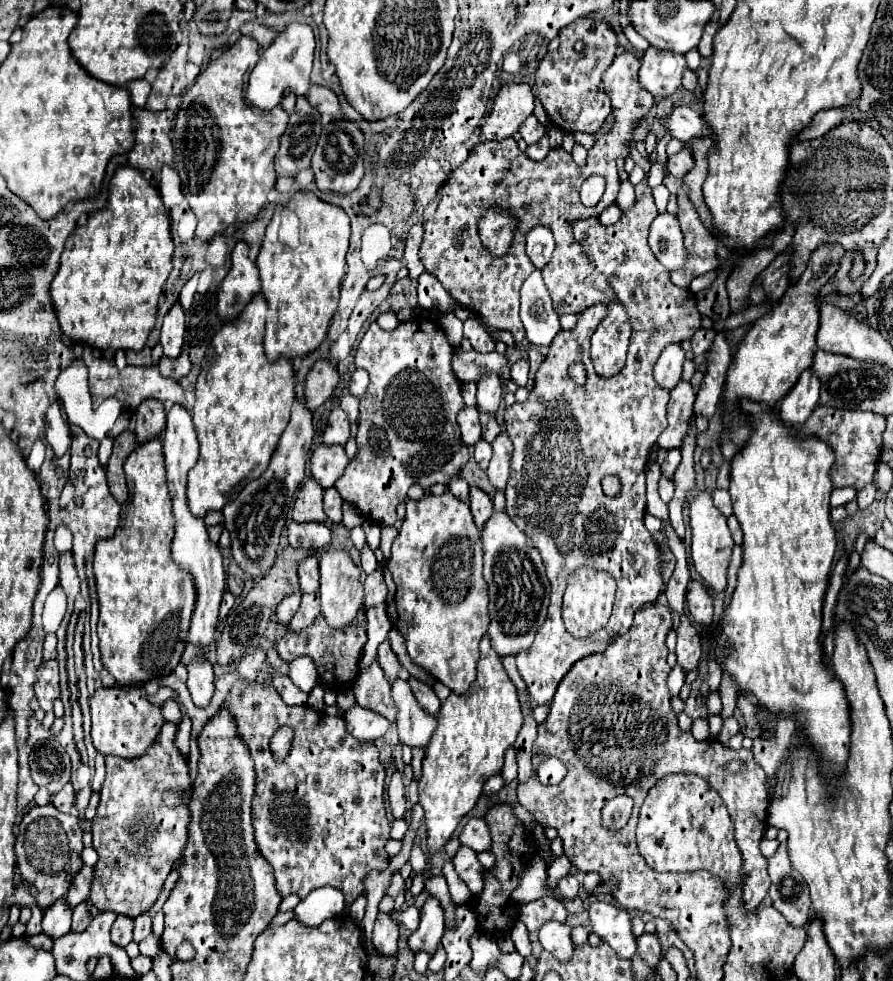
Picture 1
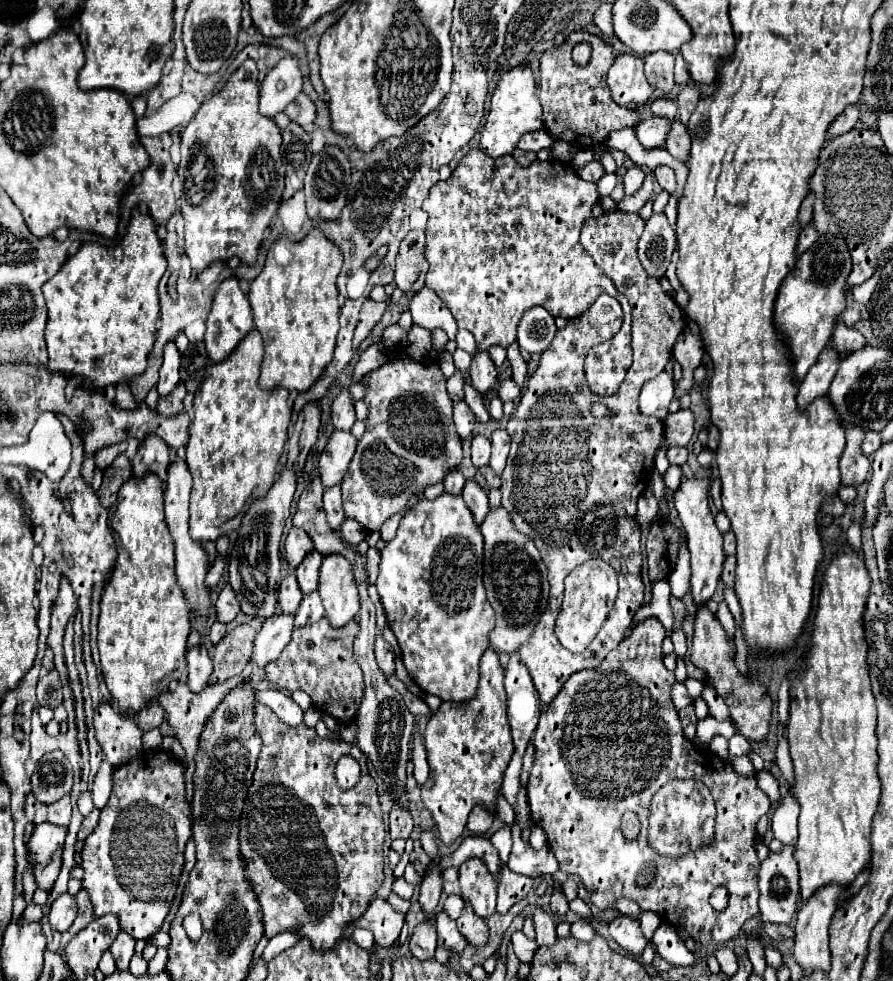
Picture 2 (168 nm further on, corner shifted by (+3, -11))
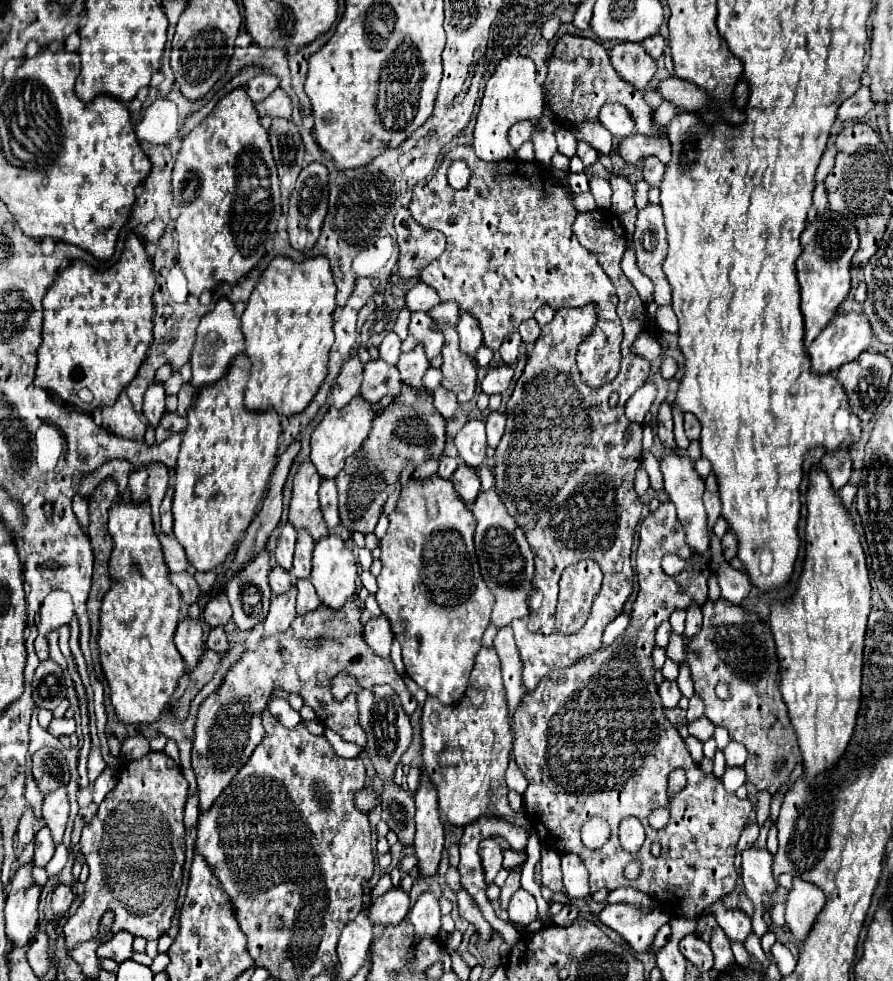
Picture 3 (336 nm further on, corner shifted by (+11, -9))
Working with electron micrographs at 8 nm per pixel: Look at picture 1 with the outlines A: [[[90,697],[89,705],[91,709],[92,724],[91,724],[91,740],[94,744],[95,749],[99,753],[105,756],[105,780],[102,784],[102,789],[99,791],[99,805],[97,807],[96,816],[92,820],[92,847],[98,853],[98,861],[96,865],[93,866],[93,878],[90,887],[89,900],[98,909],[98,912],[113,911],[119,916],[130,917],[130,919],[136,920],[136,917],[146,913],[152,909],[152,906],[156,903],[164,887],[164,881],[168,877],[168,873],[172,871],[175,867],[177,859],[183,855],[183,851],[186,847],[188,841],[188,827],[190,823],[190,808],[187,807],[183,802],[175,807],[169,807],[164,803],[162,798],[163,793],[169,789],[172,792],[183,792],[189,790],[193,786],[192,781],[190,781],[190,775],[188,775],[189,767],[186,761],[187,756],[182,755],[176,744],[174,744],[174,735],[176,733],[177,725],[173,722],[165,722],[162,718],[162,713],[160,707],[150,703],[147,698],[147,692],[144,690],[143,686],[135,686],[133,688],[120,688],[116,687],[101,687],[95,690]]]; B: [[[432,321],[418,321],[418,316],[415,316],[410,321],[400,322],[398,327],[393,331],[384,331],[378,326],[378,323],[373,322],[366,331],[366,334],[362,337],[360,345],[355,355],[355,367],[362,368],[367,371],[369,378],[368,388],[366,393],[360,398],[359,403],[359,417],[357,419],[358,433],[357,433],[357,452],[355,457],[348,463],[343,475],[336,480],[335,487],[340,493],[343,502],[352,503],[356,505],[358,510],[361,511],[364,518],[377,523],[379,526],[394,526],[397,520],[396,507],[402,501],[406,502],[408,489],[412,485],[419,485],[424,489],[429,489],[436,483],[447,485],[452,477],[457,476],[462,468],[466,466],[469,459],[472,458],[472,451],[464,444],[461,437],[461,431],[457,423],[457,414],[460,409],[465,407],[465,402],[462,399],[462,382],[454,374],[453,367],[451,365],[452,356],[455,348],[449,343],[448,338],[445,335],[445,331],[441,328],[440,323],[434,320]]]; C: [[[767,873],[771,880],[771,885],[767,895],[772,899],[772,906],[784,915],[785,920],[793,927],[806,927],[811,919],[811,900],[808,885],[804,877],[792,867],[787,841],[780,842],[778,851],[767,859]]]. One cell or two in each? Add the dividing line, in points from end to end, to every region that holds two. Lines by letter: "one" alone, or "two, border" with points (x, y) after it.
A: two, border (165, 722), (159, 728), (156, 737), (149, 747), (139, 756), (105, 756)
B: one
C: one

